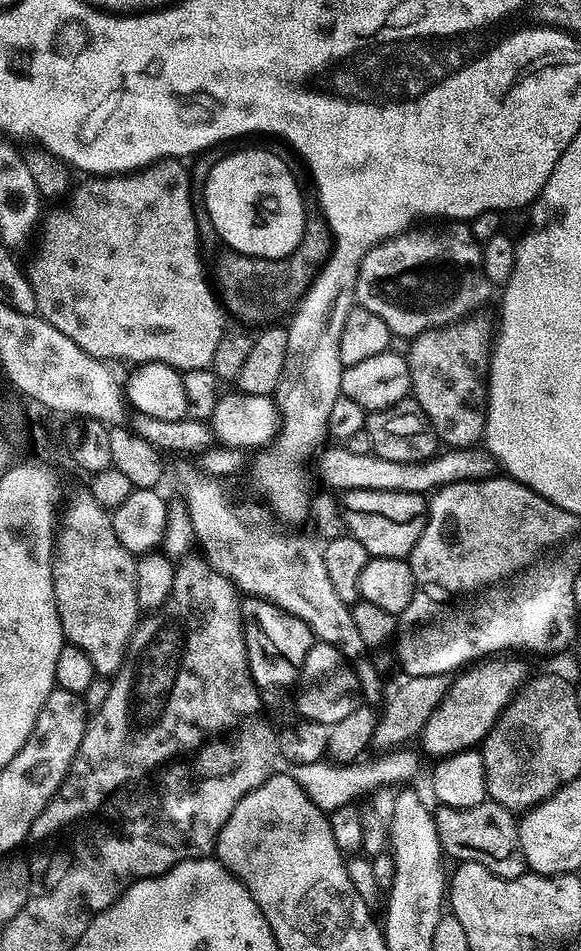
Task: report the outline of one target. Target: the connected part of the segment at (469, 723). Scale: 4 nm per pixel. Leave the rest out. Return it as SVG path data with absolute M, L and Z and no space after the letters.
M488 658L473 663L453 679L446 698L436 707L434 714L430 714L422 729L424 748L432 758L475 749L488 735L499 718L500 711L512 701L512 697L526 680L523 662L508 659L512 658Z

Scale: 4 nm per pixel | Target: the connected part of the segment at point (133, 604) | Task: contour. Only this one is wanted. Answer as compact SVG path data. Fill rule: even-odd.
M87 490L74 493L69 498L64 513L59 513L58 527L54 532L52 550L54 603L58 610L58 618L62 622L65 641L86 650L90 662L94 662L97 676L116 675L124 661L132 631L136 629L141 619L142 609L136 597L136 562L137 557L118 542L118 534L114 534L109 509L98 506L98 502L94 502L94 498Z

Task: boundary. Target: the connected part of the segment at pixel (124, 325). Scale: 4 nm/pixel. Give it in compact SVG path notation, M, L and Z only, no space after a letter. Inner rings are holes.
M169 158L158 160L156 163L140 169L139 172L84 178L80 185L77 183L71 189L70 195L67 197L68 205L65 208L56 208L49 216L47 213L43 217L44 240L37 242L36 253L33 254L32 261L26 264L28 281L34 290L36 299L36 312L95 359L105 362L136 360L132 362L137 365L168 364L171 368L185 373L195 368L208 368L214 358L214 350L218 347L218 342L222 342L222 338L226 335L225 309L222 307L209 277L208 280L204 277L204 264L200 261L200 240L196 237L196 212L192 209L192 184L188 181L187 170L180 164L183 163L179 159Z

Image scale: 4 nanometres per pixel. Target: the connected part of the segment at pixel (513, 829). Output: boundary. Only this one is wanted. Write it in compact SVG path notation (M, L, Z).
M485 798L478 806L469 808L437 807L434 819L445 857L453 856L456 862L478 862L478 866L486 866L486 870L507 880L524 875L526 865L520 849L518 820L508 808Z

